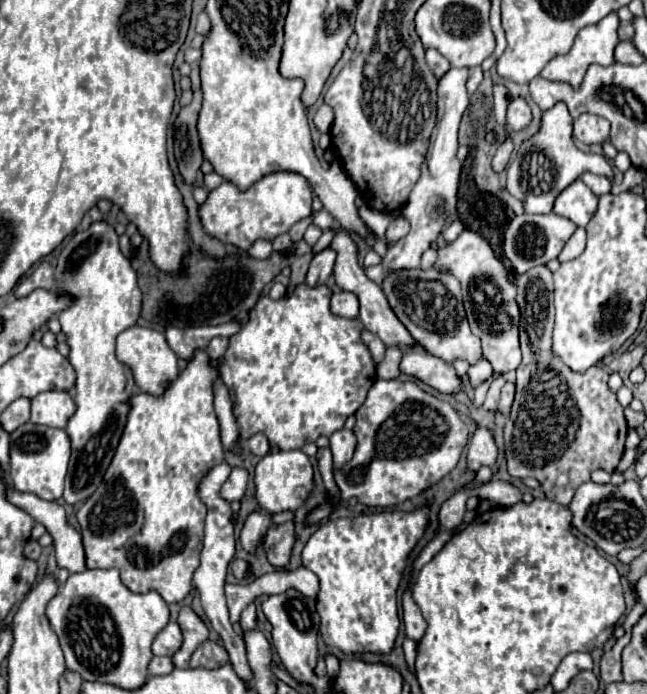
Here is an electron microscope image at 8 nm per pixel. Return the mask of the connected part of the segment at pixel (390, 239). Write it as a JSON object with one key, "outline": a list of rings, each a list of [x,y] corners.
{"outline":[[[403,217],[391,221],[391,225],[387,227],[387,233],[385,233],[387,247],[391,247],[393,243],[397,243],[401,237],[405,237],[405,233],[409,233],[409,223]]]}

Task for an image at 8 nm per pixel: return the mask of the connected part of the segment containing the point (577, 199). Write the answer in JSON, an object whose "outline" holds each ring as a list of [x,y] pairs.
{"outline":[[[577,179],[573,185],[565,187],[559,193],[553,211],[561,217],[571,219],[575,225],[585,227],[597,211],[597,195],[593,195],[593,191]]]}

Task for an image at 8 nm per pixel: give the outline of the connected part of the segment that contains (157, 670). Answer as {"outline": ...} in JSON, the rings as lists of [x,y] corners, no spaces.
{"outline":[[[153,657],[149,663],[149,675],[167,675],[173,671],[171,657]]]}

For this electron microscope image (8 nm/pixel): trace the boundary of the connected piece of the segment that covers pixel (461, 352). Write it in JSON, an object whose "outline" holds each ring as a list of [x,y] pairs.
{"outline":[[[409,269],[393,271],[381,285],[393,313],[409,329],[411,337],[425,347],[431,355],[441,357],[445,363],[463,359],[469,365],[475,365],[483,359],[481,339],[471,333],[469,321],[465,317],[461,287],[453,275],[439,273],[435,269]]]}

